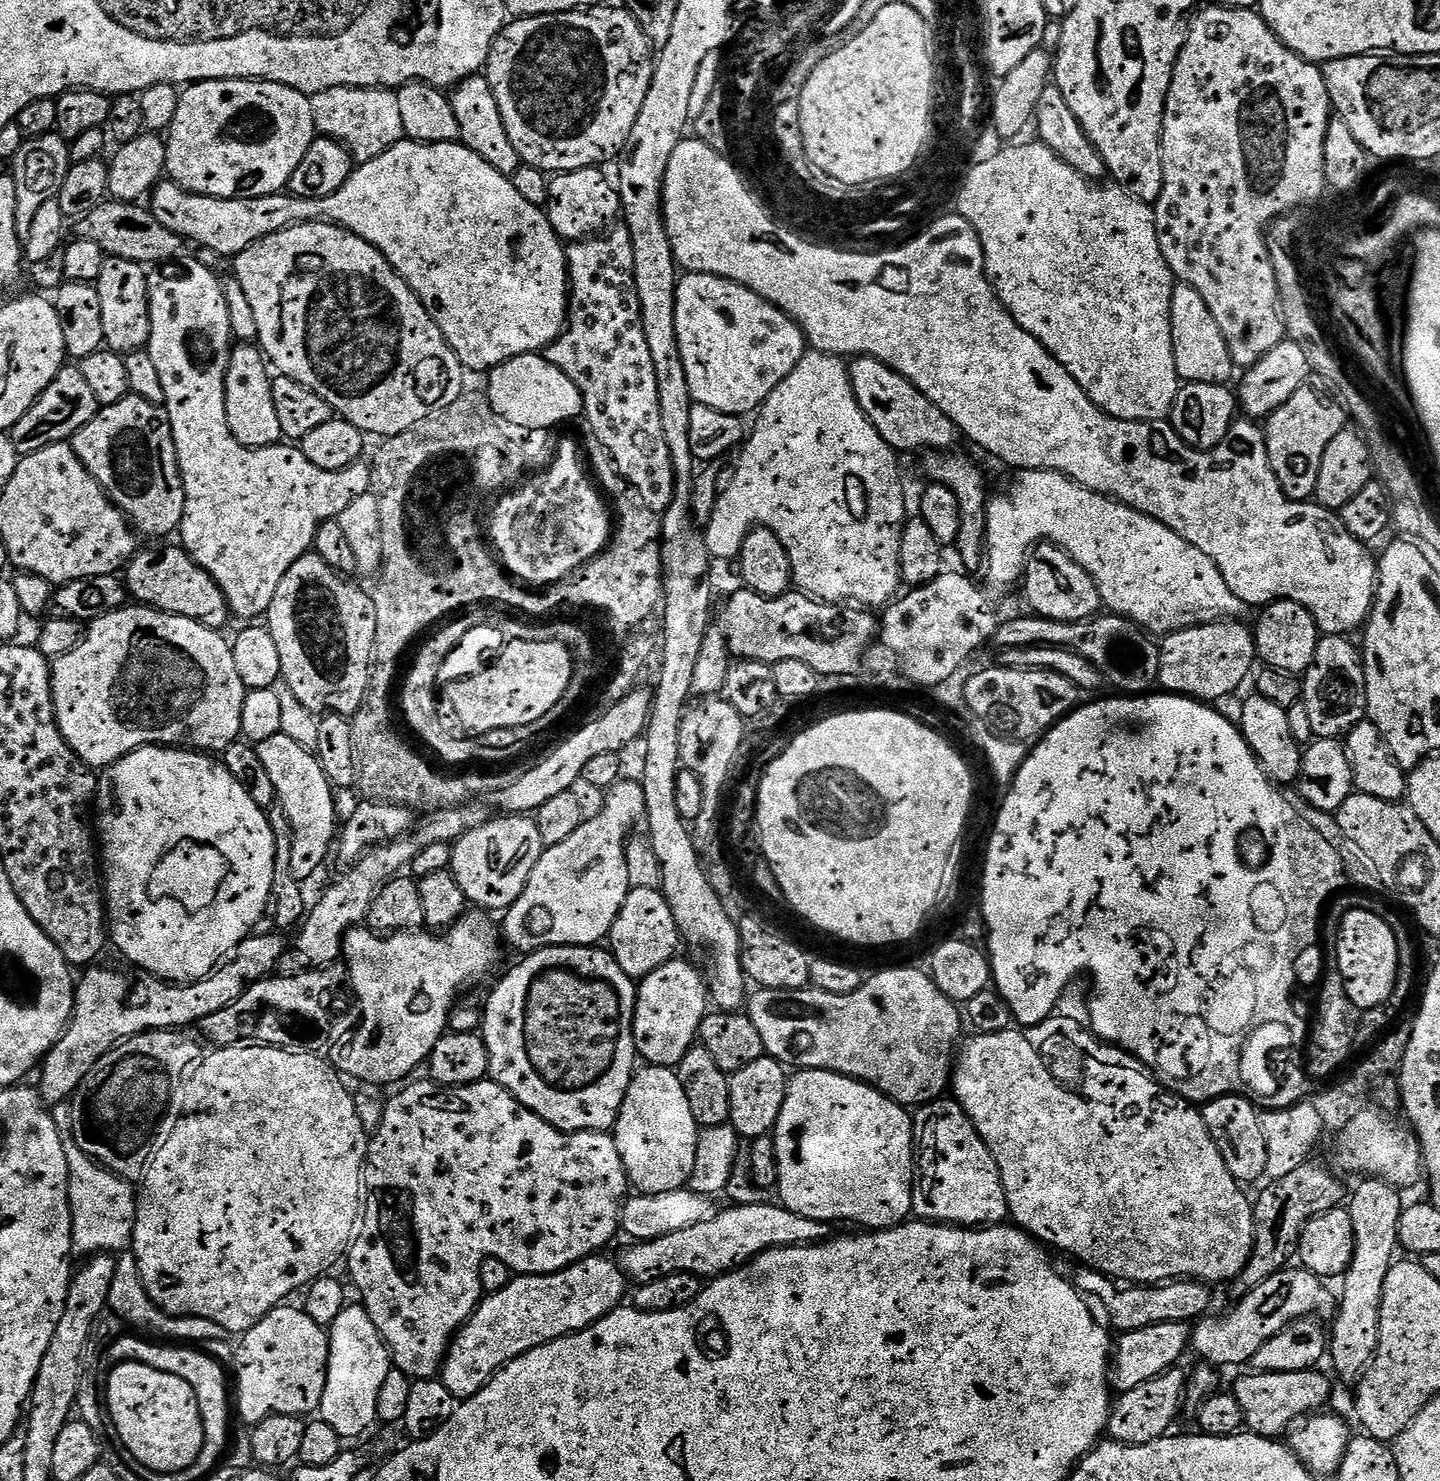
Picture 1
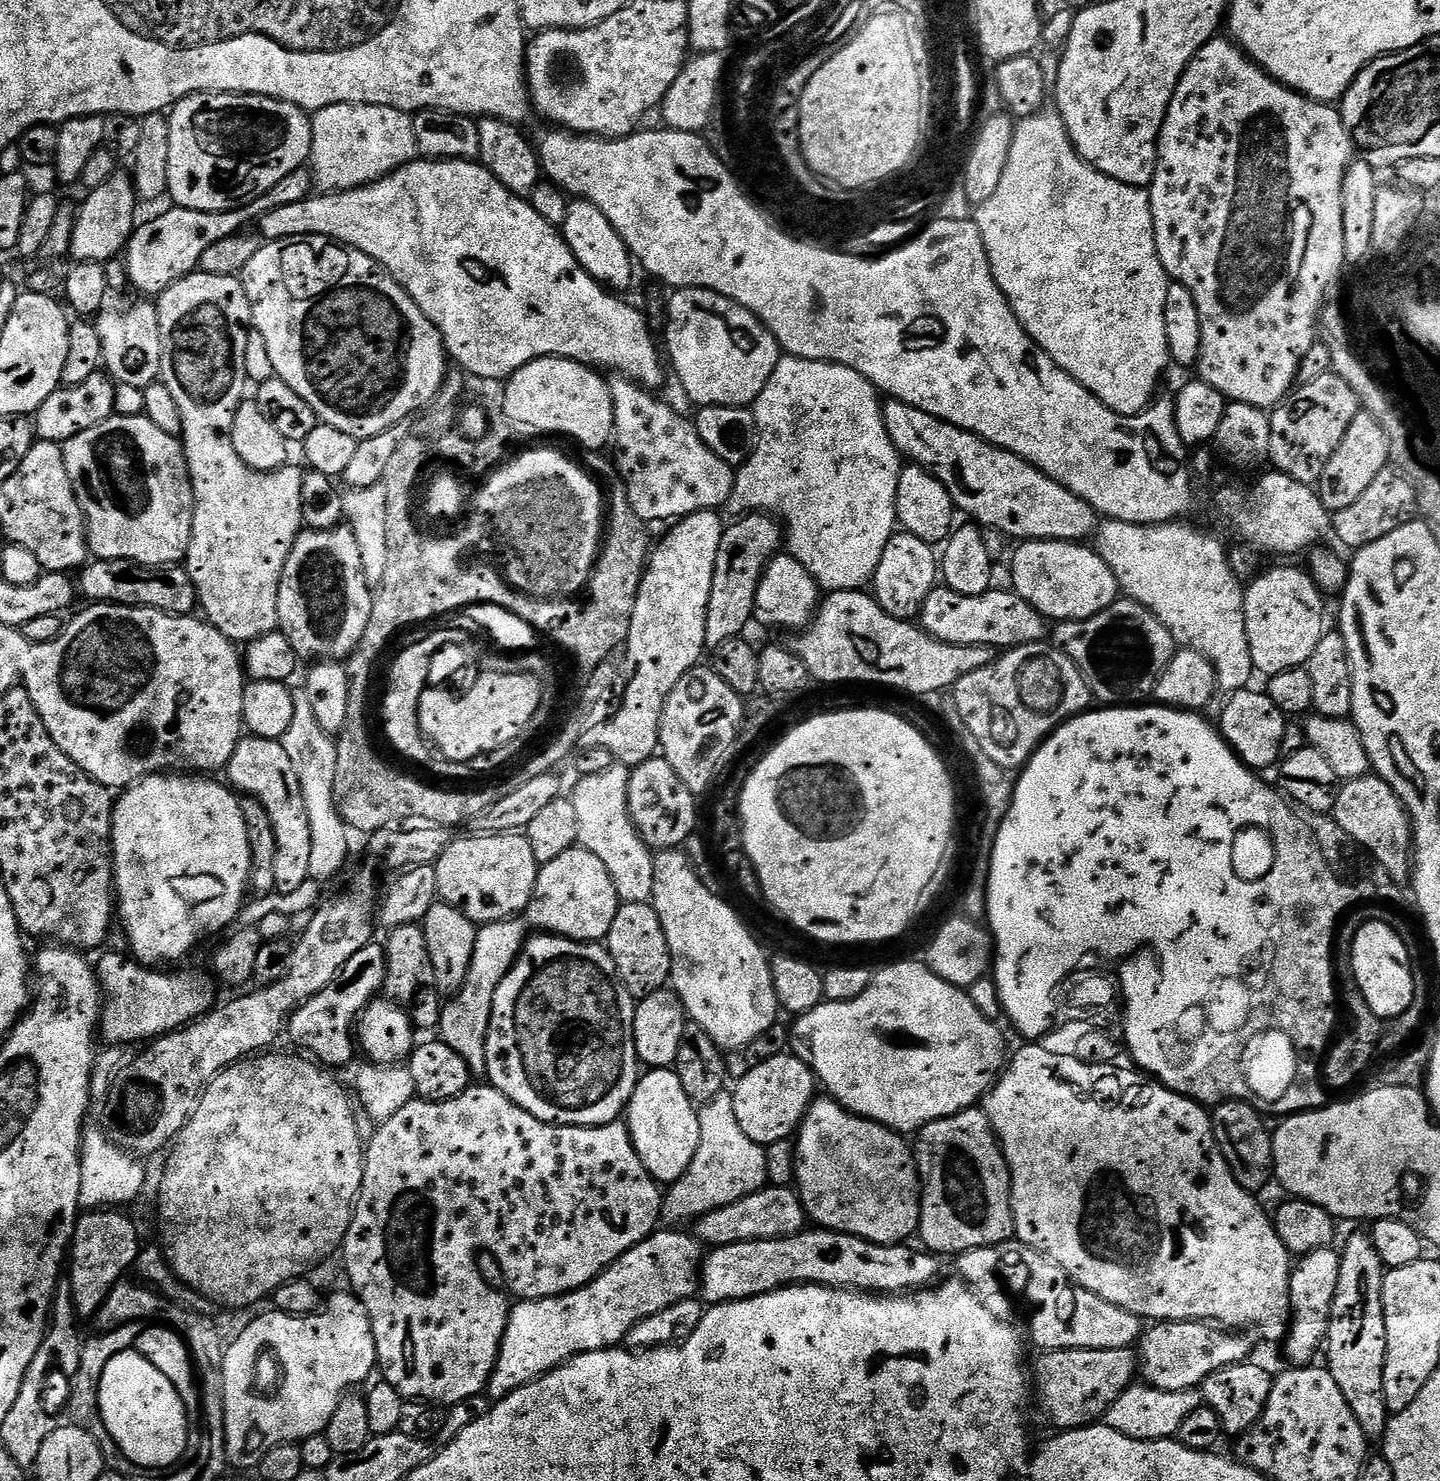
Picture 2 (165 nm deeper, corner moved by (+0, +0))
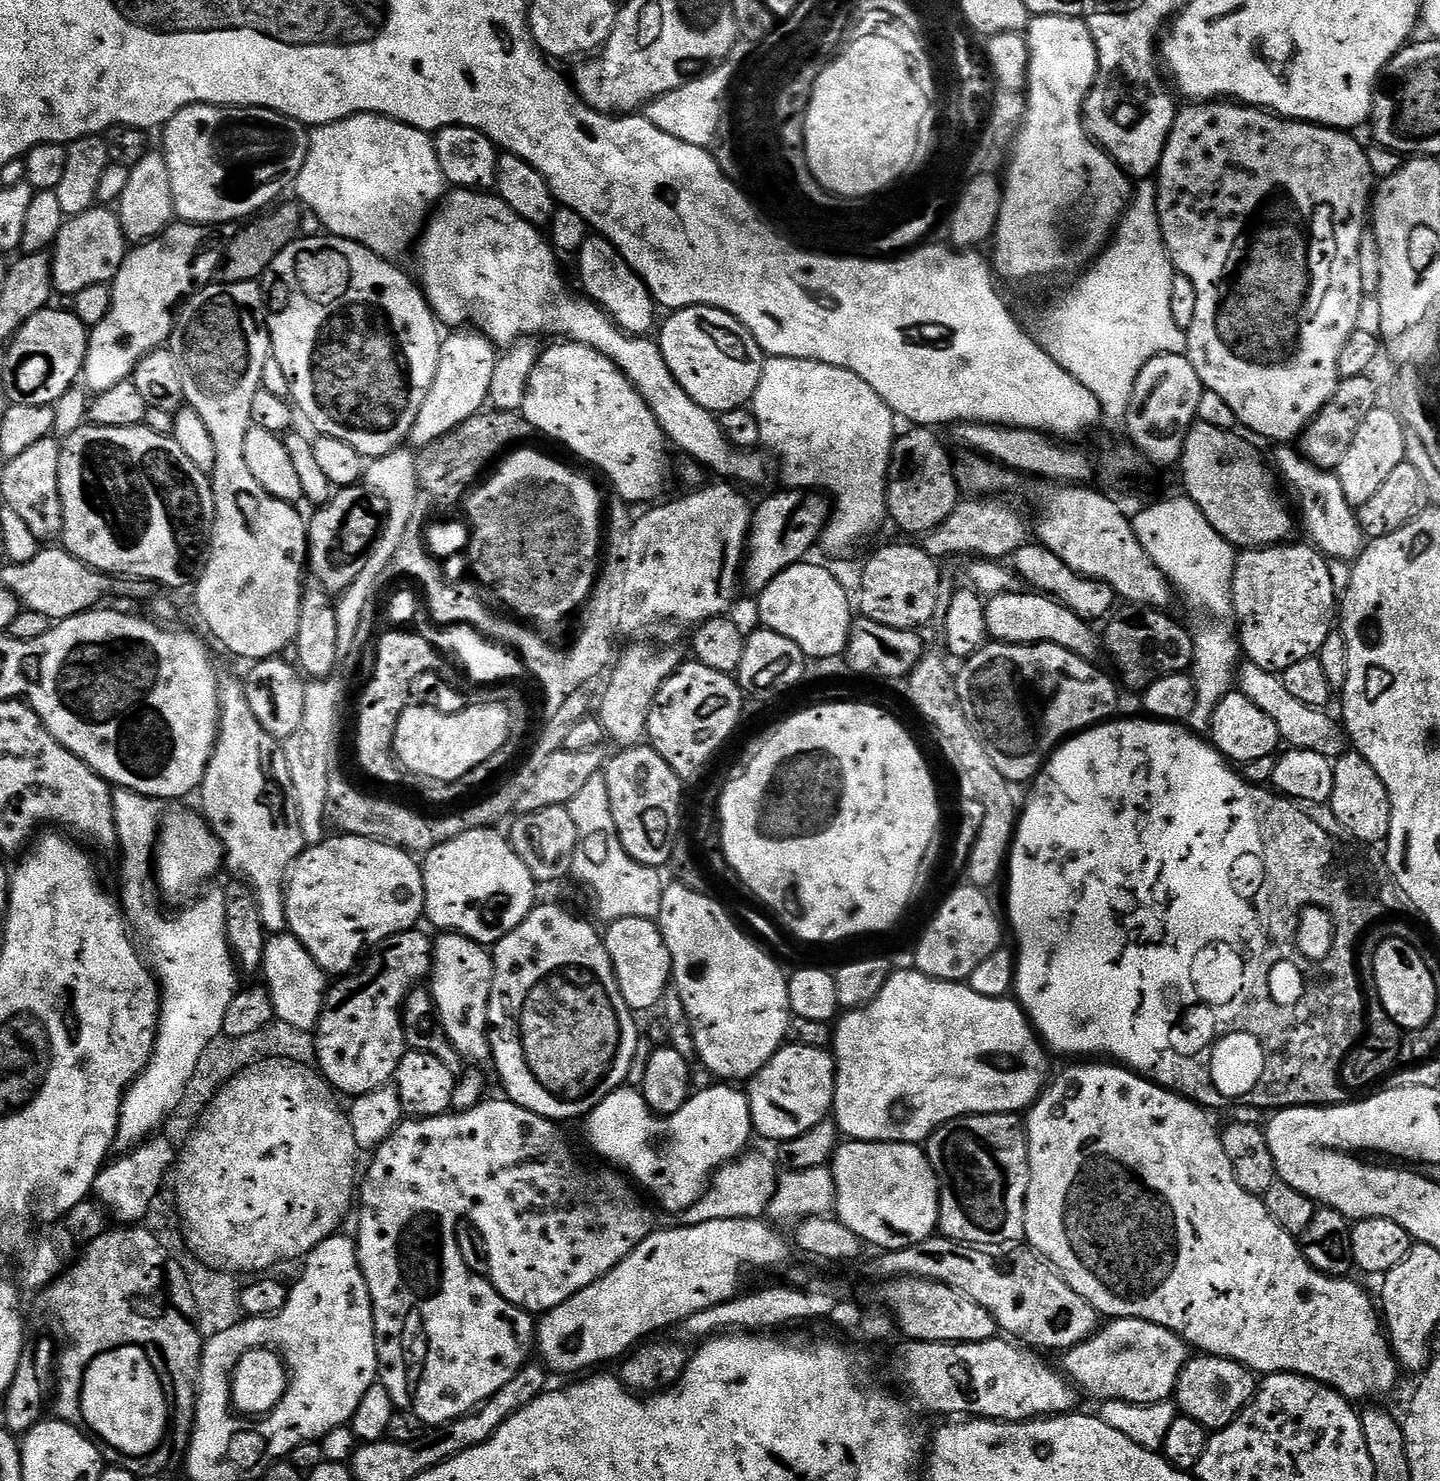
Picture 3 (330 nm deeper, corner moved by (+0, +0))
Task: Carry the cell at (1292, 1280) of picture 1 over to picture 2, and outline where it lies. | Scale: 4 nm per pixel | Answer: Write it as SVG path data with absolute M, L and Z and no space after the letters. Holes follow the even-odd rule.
M1166 1320L1145 1327L1138 1341L1138 1372L1152 1387L1184 1390L1203 1385L1205 1378L1231 1364L1247 1361L1248 1340L1223 1326L1203 1320Z

